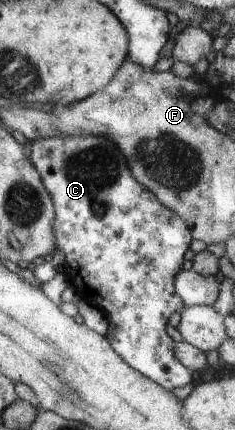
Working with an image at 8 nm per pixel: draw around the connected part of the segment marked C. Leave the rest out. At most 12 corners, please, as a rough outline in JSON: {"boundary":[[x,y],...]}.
{"boundary":[[109,138],[32,141],[55,251],[127,365],[192,383],[192,235]]}

